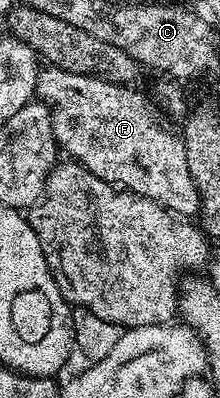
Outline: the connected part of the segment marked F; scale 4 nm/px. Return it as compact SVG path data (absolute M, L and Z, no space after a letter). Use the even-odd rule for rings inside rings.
M45 65L37 73L36 98L50 108L53 136L58 148L65 151L74 163L82 163L88 171L103 181L126 191L134 191L144 199L153 199L167 211L181 217L193 217L201 210L199 193L187 169L185 140L180 134L168 131L153 112L154 104L141 91L129 85L110 83L95 74L80 75L64 71L61 66Z

